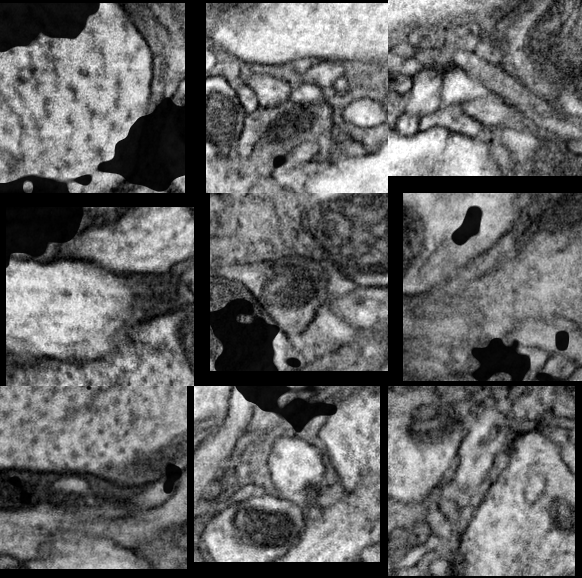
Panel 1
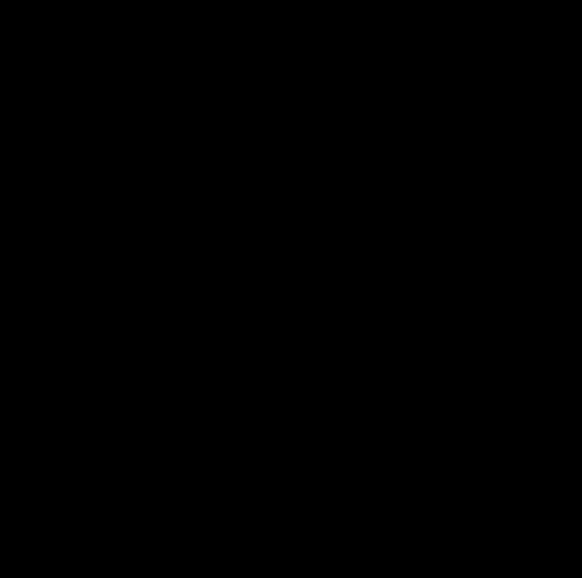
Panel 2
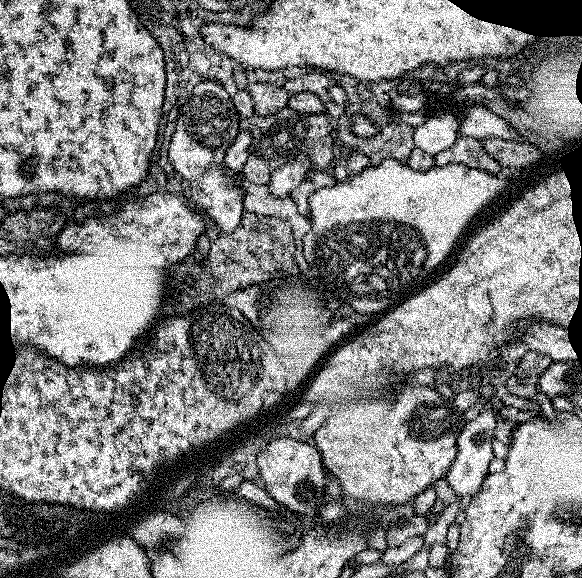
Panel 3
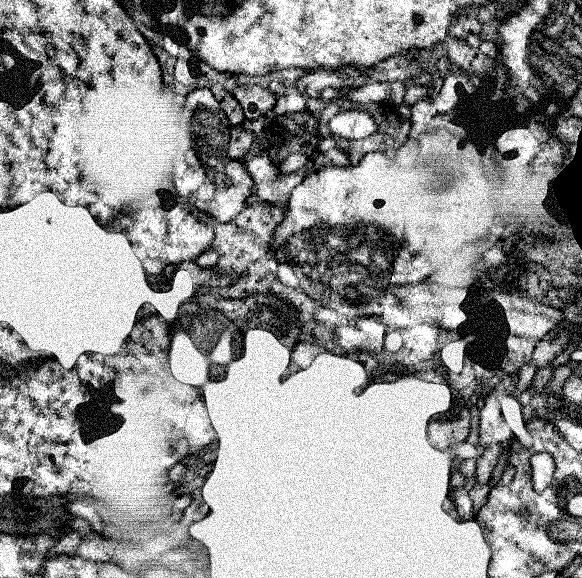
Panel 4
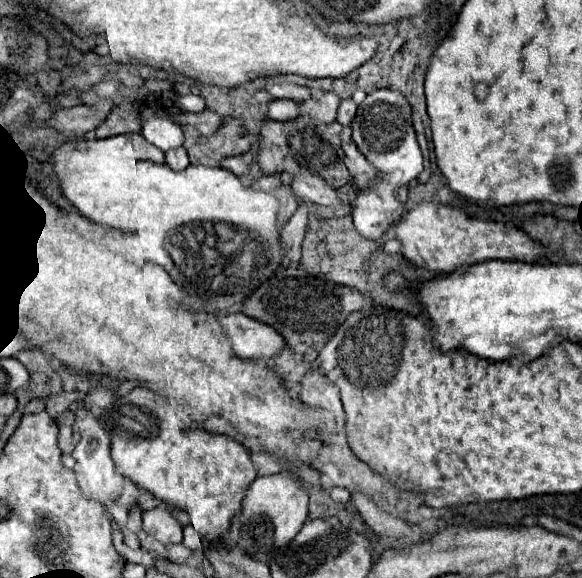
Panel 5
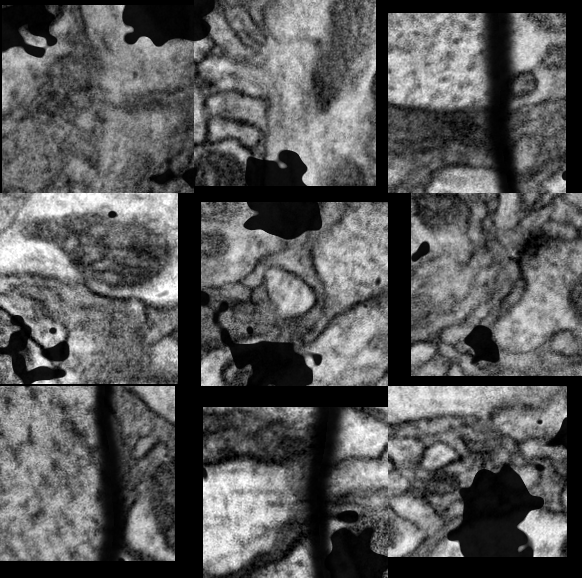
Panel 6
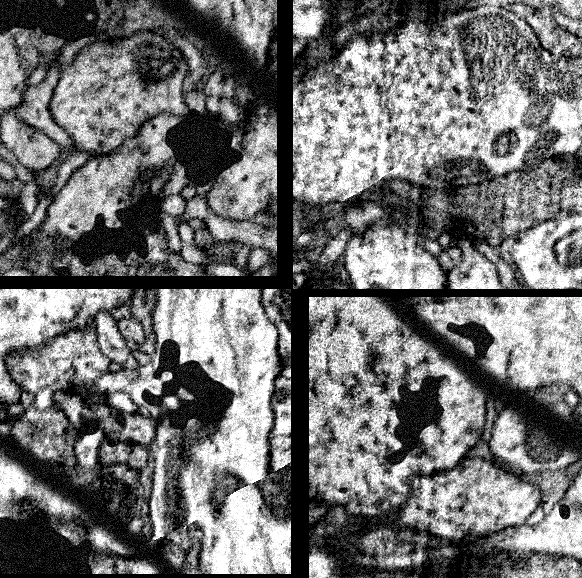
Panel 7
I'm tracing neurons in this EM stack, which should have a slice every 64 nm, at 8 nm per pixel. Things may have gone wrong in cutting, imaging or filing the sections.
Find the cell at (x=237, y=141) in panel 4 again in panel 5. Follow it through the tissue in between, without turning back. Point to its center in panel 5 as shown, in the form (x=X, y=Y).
(x=363, y=173)

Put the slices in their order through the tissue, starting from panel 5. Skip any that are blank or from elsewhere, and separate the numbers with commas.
5, 3, 1, 4, 6, 7

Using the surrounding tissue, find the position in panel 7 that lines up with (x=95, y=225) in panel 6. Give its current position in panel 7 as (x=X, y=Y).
(x=36, y=500)

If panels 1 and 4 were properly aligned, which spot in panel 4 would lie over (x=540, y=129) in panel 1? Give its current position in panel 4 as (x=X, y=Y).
(x=543, y=131)

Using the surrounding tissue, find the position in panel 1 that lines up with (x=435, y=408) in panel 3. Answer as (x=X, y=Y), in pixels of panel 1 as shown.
(x=436, y=417)

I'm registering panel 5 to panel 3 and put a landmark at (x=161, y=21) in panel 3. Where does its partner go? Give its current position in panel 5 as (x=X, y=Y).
(x=427, y=31)

